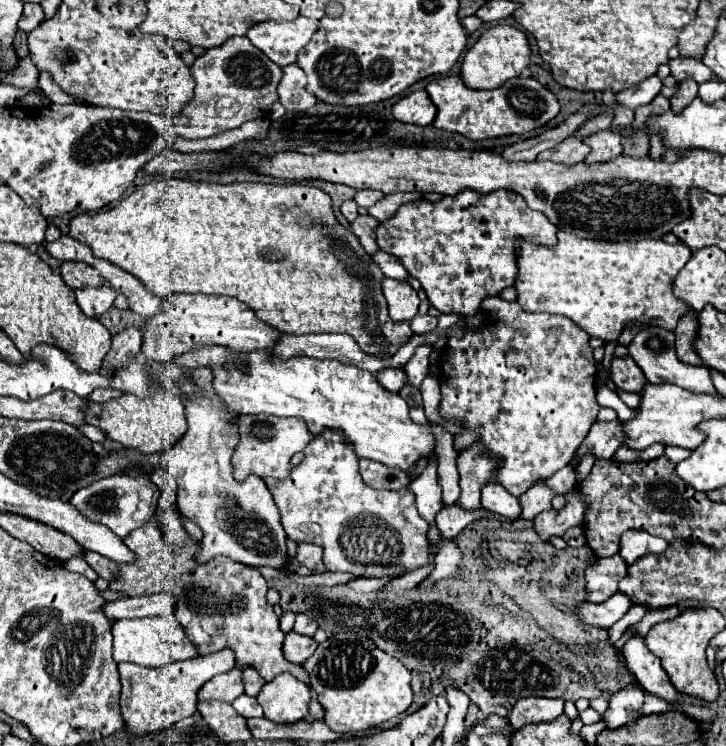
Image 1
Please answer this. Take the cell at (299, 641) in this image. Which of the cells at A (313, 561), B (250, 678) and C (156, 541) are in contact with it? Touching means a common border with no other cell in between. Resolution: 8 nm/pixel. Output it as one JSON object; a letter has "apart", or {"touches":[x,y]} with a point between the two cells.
{"A":"apart","B":"apart","C":{"touches":[284,654]}}

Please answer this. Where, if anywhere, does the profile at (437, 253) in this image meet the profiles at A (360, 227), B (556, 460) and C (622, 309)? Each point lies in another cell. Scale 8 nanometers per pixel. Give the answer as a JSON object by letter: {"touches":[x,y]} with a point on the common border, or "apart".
{"A":{"touches":[375,236]},"B":{"touches":[484,300]},"C":{"touches":[532,243]}}

